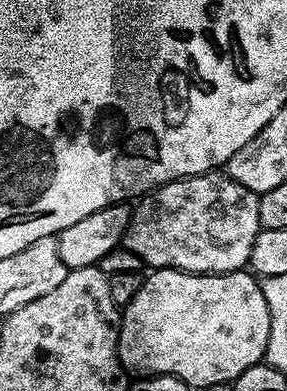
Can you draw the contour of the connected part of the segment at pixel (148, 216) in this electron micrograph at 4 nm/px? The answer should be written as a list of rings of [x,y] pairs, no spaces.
[[[213,171],[211,173],[199,173],[197,177],[177,177],[175,181],[165,185],[157,185],[152,192],[139,198],[135,202],[132,211],[132,222],[128,224],[128,236],[126,238],[126,247],[134,251],[134,255],[140,257],[145,266],[153,270],[158,269],[181,269],[183,273],[194,273],[197,275],[211,275],[214,273],[234,273],[243,270],[248,265],[250,259],[250,247],[254,247],[254,239],[261,231],[260,216],[258,215],[259,196],[250,192],[242,183],[238,183],[234,178],[229,177],[227,172]]]

